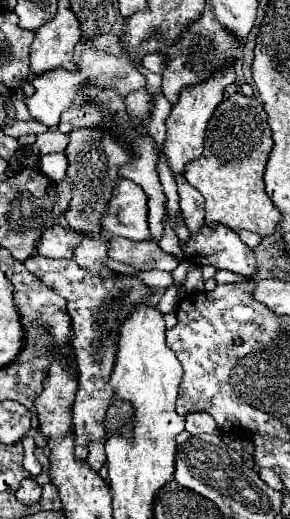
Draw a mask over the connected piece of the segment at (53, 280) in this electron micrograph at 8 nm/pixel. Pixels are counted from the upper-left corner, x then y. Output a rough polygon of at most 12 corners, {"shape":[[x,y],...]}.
{"shape":[[31,256],[67,300],[79,366],[75,442],[103,440],[117,328],[153,290]]}

